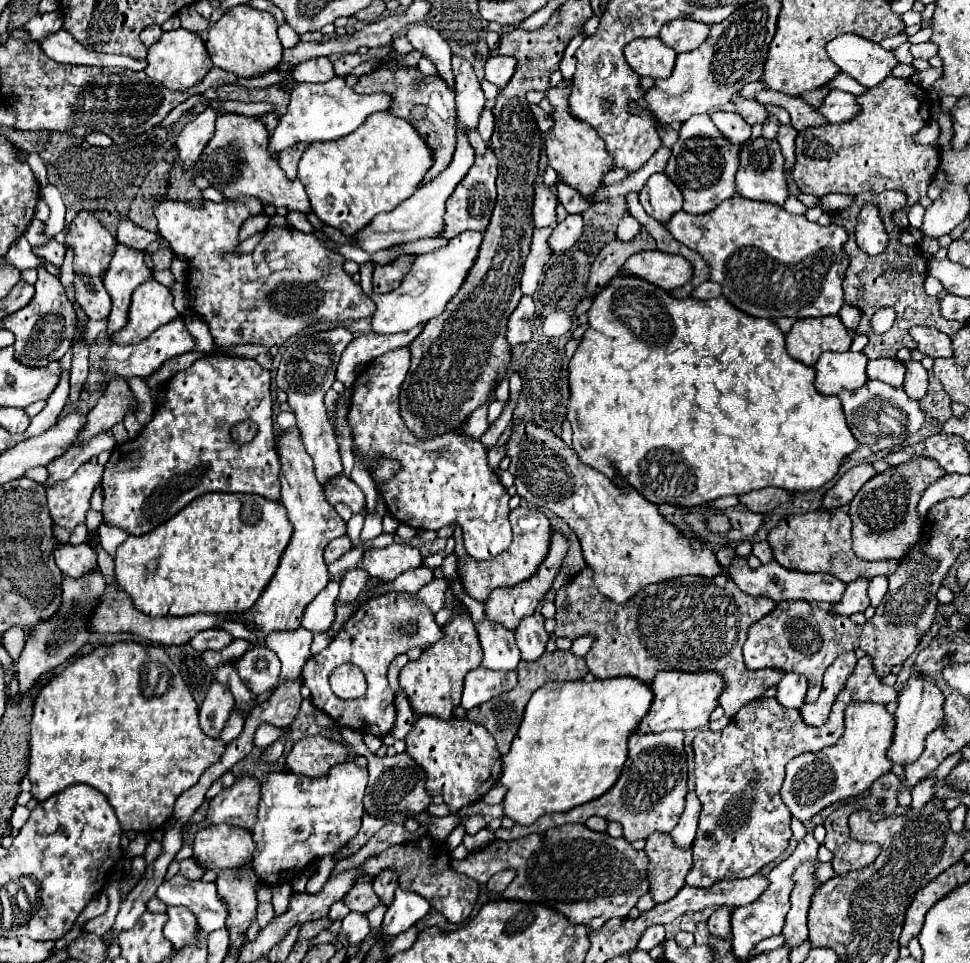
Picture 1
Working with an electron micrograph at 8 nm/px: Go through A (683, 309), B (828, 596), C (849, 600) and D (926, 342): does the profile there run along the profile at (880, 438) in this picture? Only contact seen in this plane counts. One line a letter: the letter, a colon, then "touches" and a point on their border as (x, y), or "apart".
A: touches (847, 426)
B: apart
C: apart
D: apart

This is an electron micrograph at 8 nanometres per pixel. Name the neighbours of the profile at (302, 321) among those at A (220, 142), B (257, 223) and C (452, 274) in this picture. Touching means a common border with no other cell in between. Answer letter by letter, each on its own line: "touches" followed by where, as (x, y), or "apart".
A: touches (246, 197)
B: touches (244, 223)
C: touches (368, 297)

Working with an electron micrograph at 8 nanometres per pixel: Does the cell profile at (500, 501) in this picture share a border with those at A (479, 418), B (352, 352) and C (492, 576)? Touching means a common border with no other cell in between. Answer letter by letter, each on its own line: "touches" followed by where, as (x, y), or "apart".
A: touches (467, 437)
B: touches (386, 353)
C: touches (492, 557)

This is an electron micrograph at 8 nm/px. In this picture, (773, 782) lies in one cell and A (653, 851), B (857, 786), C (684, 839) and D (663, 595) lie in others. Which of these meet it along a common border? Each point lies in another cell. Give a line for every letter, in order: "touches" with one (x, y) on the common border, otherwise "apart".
A: touches (691, 866)
B: touches (819, 749)
C: touches (698, 817)
D: touches (746, 704)

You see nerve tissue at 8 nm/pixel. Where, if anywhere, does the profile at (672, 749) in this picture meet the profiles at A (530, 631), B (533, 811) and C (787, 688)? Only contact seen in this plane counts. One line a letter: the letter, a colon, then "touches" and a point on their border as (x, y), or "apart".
A: apart
B: touches (585, 802)
C: apart

